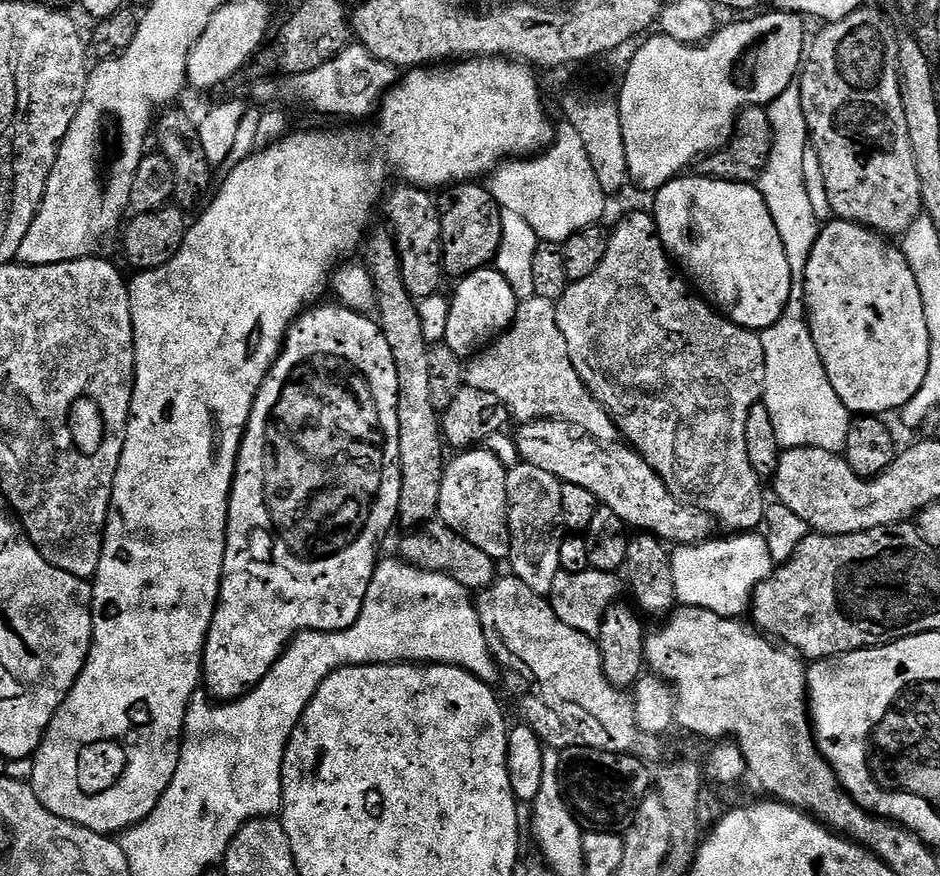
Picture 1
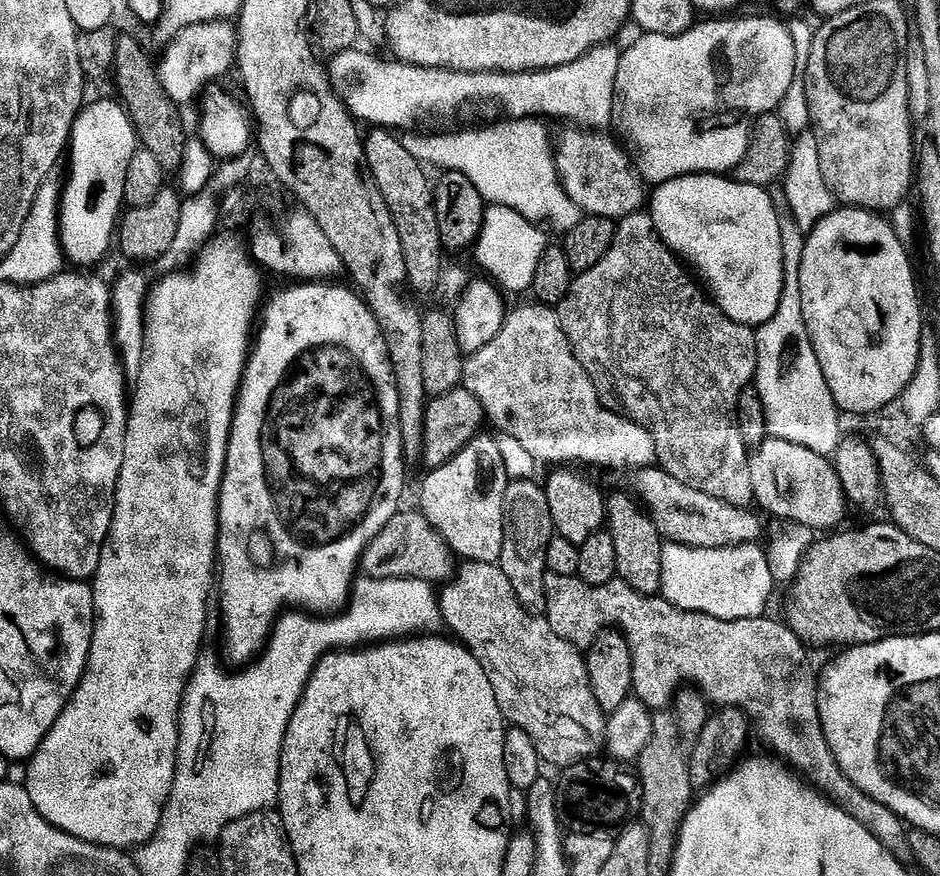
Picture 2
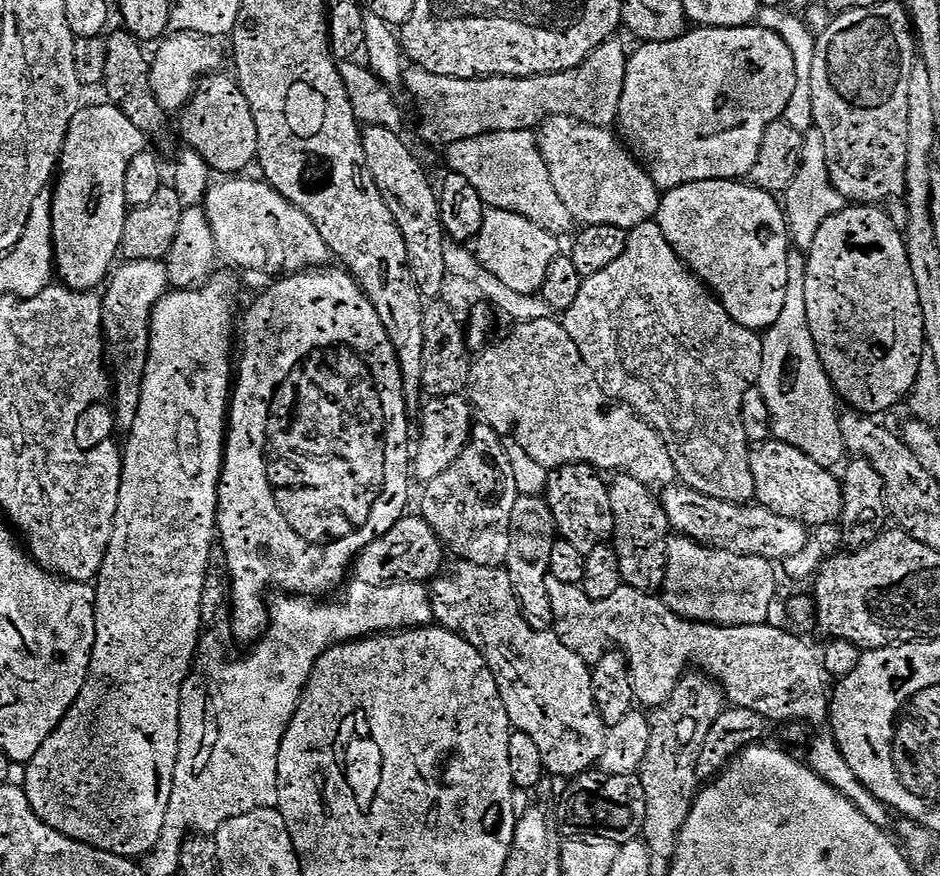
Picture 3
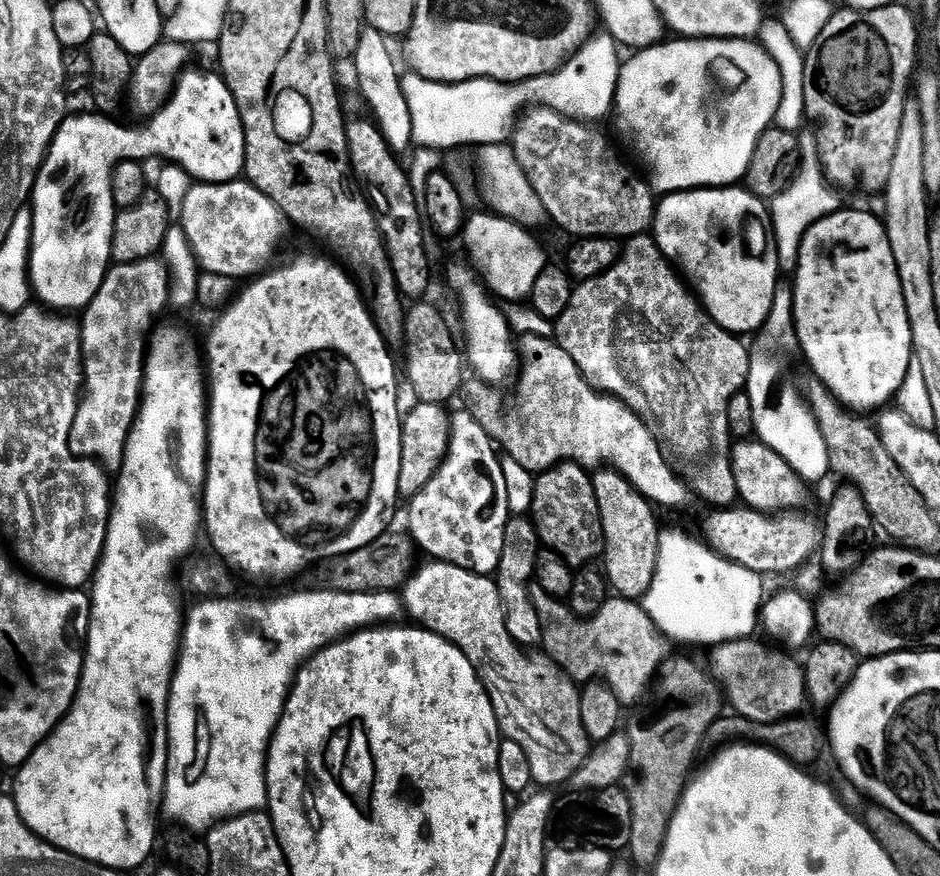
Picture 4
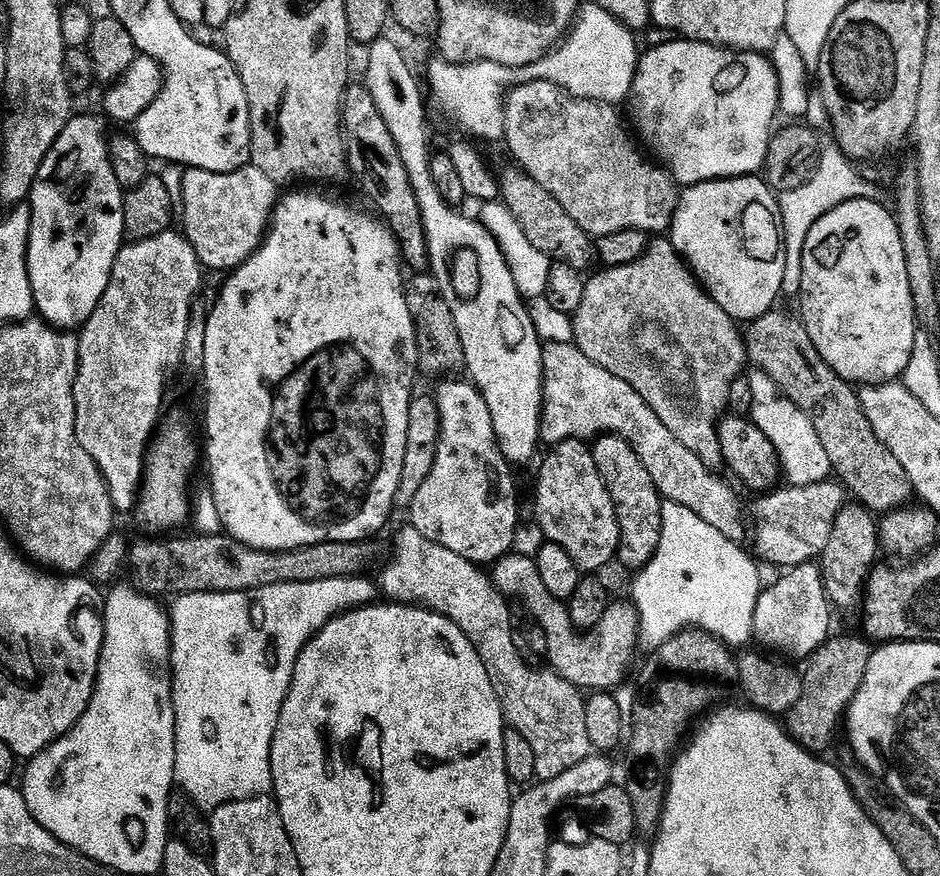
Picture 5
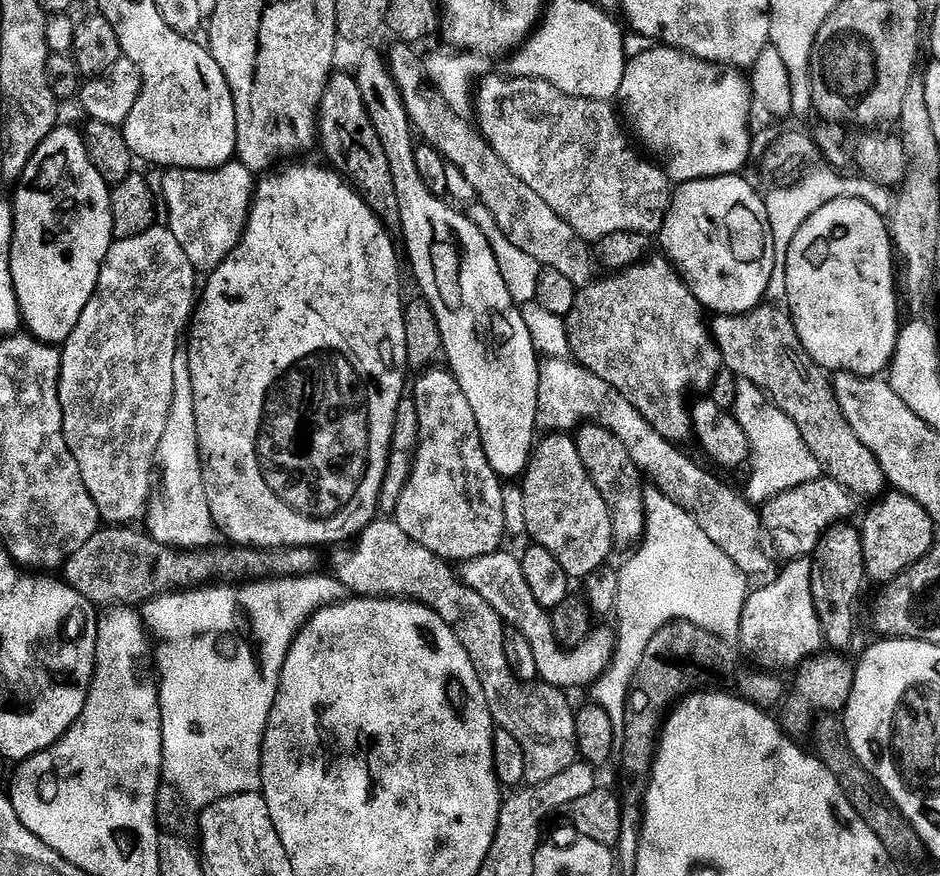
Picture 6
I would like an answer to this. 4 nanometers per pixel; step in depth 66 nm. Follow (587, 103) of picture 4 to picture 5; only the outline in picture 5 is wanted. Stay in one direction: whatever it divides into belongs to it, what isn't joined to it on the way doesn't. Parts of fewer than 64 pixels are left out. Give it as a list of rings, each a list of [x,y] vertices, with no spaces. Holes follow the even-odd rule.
[[[595,2],[589,3],[589,8],[581,7],[578,15],[564,39],[552,51],[547,52],[538,62],[528,65],[526,76],[528,80],[549,80],[559,88],[577,96],[580,100],[597,100],[603,104],[623,105],[632,95],[632,83],[636,77],[638,51],[634,32],[626,24],[620,23],[611,16],[605,8],[600,8]]]

